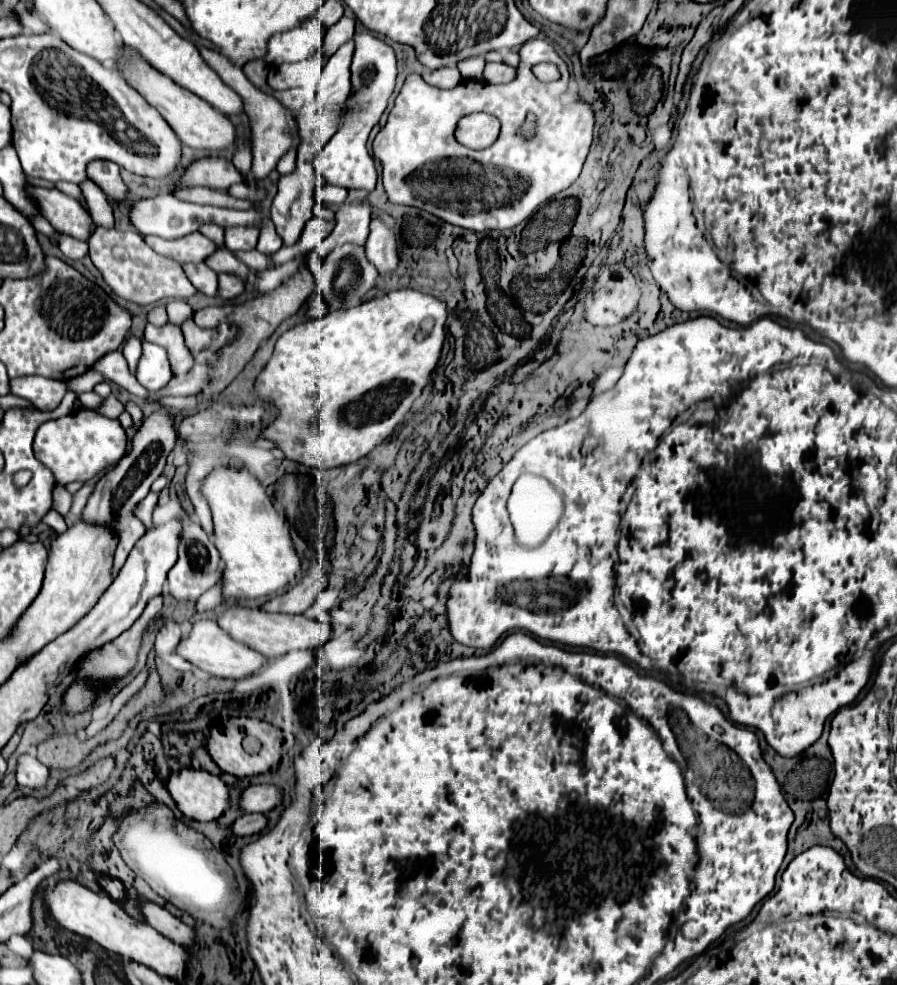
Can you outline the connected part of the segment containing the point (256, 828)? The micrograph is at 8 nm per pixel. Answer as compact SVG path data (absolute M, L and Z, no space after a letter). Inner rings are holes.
M242 814L240 818L236 818L230 826L230 830L236 836L250 836L260 832L266 826L266 816L264 814Z

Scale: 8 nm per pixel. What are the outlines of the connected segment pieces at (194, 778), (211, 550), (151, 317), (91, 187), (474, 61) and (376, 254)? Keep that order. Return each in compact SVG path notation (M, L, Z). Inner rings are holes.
M182 768L178 772L172 772L166 788L174 798L178 810L192 820L216 820L228 808L226 784L206 770Z
M180 512L178 520L182 524L182 536L178 546L178 562L168 572L168 590L176 600L198 600L220 578L220 552L200 524L190 520L188 514Z
M152 308L152 310L148 312L146 320L148 320L150 324L162 326L162 324L166 324L166 322L168 322L168 316L166 316L166 310L164 310L164 308Z
M88 178L84 182L80 182L80 190L90 206L90 216L94 220L94 224L102 226L102 228L114 228L114 214L112 214L110 204L106 202L106 196L102 194L102 190Z
M476 56L476 58L466 58L464 62L458 64L458 70L462 74L462 78L476 78L476 80L482 80L482 70L484 70L484 58L482 56Z
M376 214L370 220L370 234L366 242L366 256L380 272L390 272L398 266L398 254L396 254L396 238L394 232L384 226Z

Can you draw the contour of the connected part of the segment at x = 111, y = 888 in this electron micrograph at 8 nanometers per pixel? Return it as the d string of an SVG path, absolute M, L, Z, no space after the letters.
M98 874L98 884L110 894L112 900L120 900L124 898L124 884L118 880L118 878L112 878L112 876L100 876Z

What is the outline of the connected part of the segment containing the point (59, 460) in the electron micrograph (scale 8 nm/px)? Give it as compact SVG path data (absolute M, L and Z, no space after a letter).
M72 412L64 418L46 422L34 438L36 460L52 470L56 484L86 482L112 468L126 452L126 434L118 420L110 420L96 412Z

